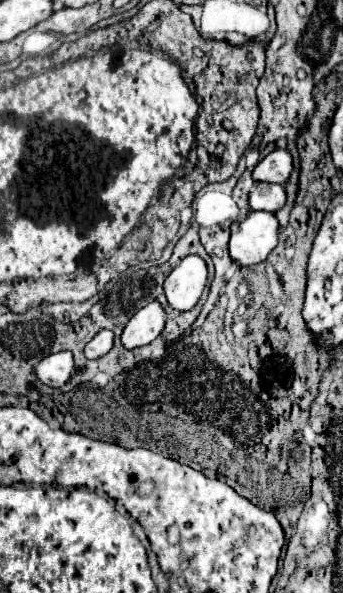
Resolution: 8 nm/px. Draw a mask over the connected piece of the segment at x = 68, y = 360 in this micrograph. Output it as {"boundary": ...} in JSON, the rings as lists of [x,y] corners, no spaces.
{"boundary":[[[70,352],[50,354],[36,368],[38,380],[46,386],[52,386],[52,388],[64,386],[70,380],[72,372],[74,372],[74,358]]]}

